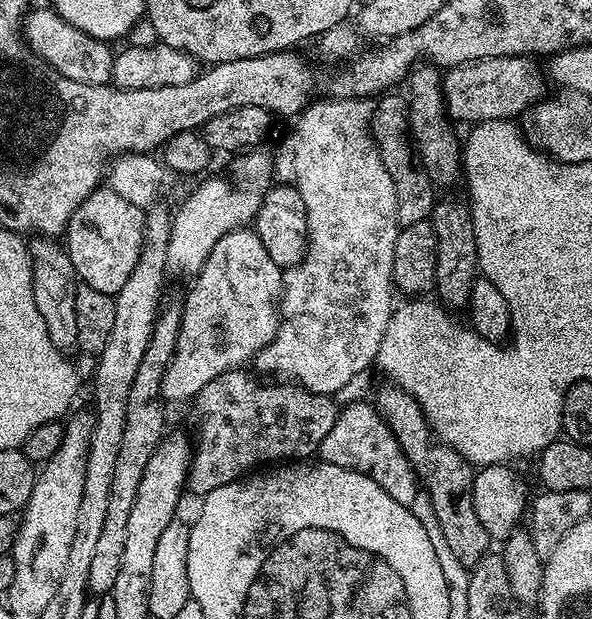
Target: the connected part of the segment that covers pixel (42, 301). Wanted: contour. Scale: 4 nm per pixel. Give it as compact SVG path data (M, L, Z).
M37 236L28 243L31 260L31 288L35 308L39 308L39 316L43 316L43 324L47 324L47 334L51 342L60 350L69 352L77 346L77 329L75 328L75 292L79 279L71 264L71 256L60 241L49 236Z

